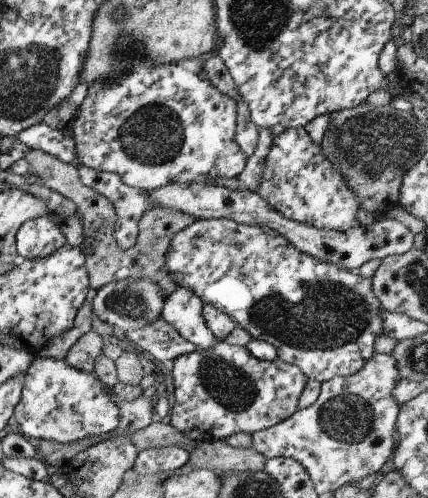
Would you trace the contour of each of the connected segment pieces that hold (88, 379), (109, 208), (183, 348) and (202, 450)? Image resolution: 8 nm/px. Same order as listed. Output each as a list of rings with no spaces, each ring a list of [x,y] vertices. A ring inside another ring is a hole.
[[[36,356],[30,363],[24,378],[21,399],[14,408],[13,426],[27,438],[48,439],[70,444],[84,438],[98,438],[102,434],[116,431],[121,423],[121,409],[114,400],[110,400],[110,392],[106,392],[106,384],[90,372],[82,372],[70,366],[65,359]]]
[[[29,149],[23,158],[28,162],[29,171],[40,178],[41,184],[52,190],[58,191],[66,198],[70,198],[77,206],[82,216],[85,240],[80,248],[85,253],[85,264],[88,266],[89,281],[94,291],[102,286],[114,282],[114,280],[126,280],[126,278],[142,278],[152,282],[164,282],[168,279],[166,268],[166,252],[170,248],[173,237],[183,228],[187,228],[197,219],[190,214],[172,211],[168,208],[152,207],[148,209],[139,222],[139,233],[136,244],[130,250],[122,250],[114,238],[114,229],[119,225],[117,213],[113,204],[92,188],[84,186],[79,177],[79,167],[66,164],[52,154]]]
[[[162,317],[154,324],[146,324],[140,330],[125,331],[125,335],[139,350],[146,350],[165,365],[170,365],[182,354],[192,354],[199,350],[198,346],[180,336],[180,333]]]
[[[198,442],[190,452],[189,461],[174,473],[183,475],[194,469],[220,468],[223,471],[264,471],[266,456],[252,447],[230,447],[221,442]]]

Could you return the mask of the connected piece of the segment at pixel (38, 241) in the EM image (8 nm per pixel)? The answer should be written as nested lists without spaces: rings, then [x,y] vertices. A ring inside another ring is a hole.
[[[48,216],[30,219],[17,232],[19,260],[46,258],[66,245],[63,232],[60,232],[58,224]]]

